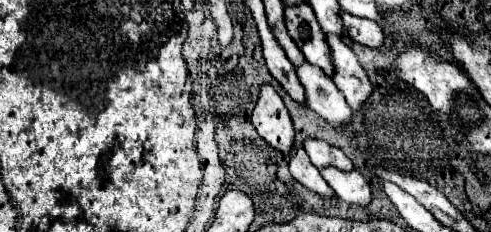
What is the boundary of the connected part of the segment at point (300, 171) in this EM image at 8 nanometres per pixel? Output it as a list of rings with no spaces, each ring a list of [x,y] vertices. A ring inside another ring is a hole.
[[[303,148],[295,150],[291,154],[291,160],[289,160],[289,172],[291,176],[301,182],[305,188],[317,192],[317,194],[323,194],[323,196],[335,196],[335,192],[331,190],[331,186],[321,178],[319,170],[311,164],[307,152]]]

